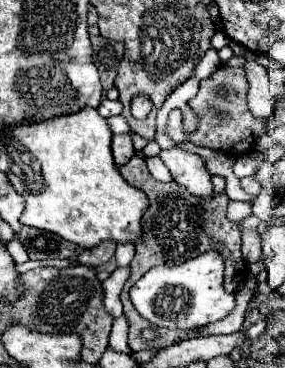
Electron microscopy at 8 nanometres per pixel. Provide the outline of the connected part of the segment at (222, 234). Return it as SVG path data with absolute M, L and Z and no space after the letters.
M131 157L127 165L119 167L121 175L125 177L127 183L131 183L133 187L141 189L147 197L149 197L149 209L145 211L141 225L143 225L143 235L135 245L135 257L129 265L131 275L125 281L123 293L121 293L121 301L125 307L125 317L129 321L129 347L131 351L152 350L168 347L174 342L186 338L189 334L196 332L197 329L190 330L166 330L160 328L159 337L151 341L141 341L139 339L139 331L143 331L145 327L151 327L149 321L145 321L137 309L133 307L131 299L129 299L129 289L135 285L135 281L149 271L155 265L179 265L181 261L189 261L201 253L207 251L219 251L223 261L225 261L225 291L235 293L241 279L247 277L247 263L243 261L241 255L241 229L237 223L227 221L225 211L227 211L227 201L229 197L225 193L215 193L211 201L205 201L201 197L193 197L187 189L183 189L181 185L177 185L175 181L171 183L159 183L151 177L145 159L143 157Z

